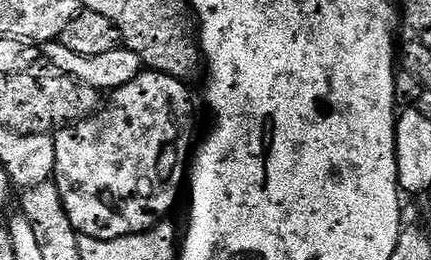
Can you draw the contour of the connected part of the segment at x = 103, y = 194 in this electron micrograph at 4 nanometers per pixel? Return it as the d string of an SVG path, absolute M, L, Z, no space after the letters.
M140 73L130 83L112 91L109 107L107 102L96 114L60 131L59 150L62 155L69 154L69 182L73 185L73 200L68 203L67 210L70 215L78 216L75 226L82 235L104 244L116 238L141 234L144 230L154 229L165 220L160 218L167 217L176 208L187 174L173 169L180 158L194 153L197 102L192 92L181 83L184 81L170 74Z

